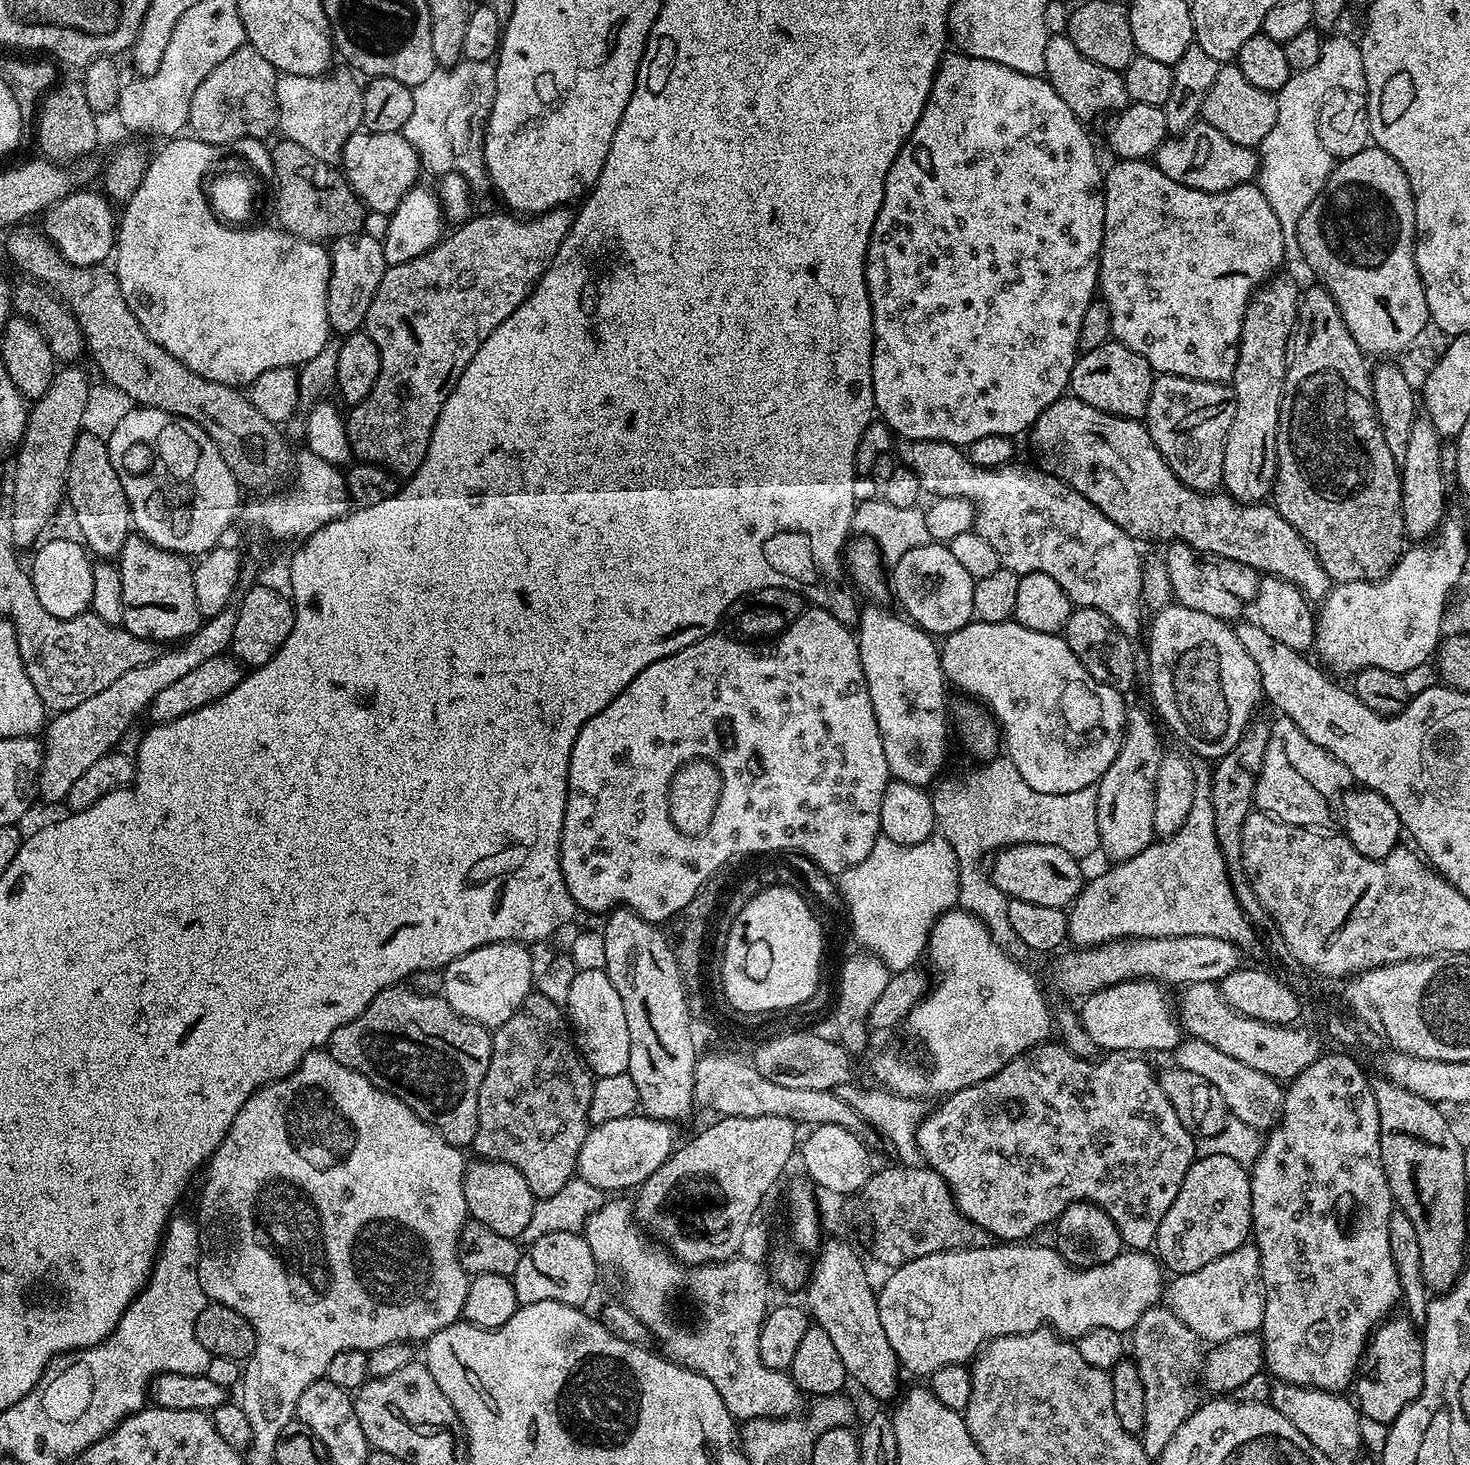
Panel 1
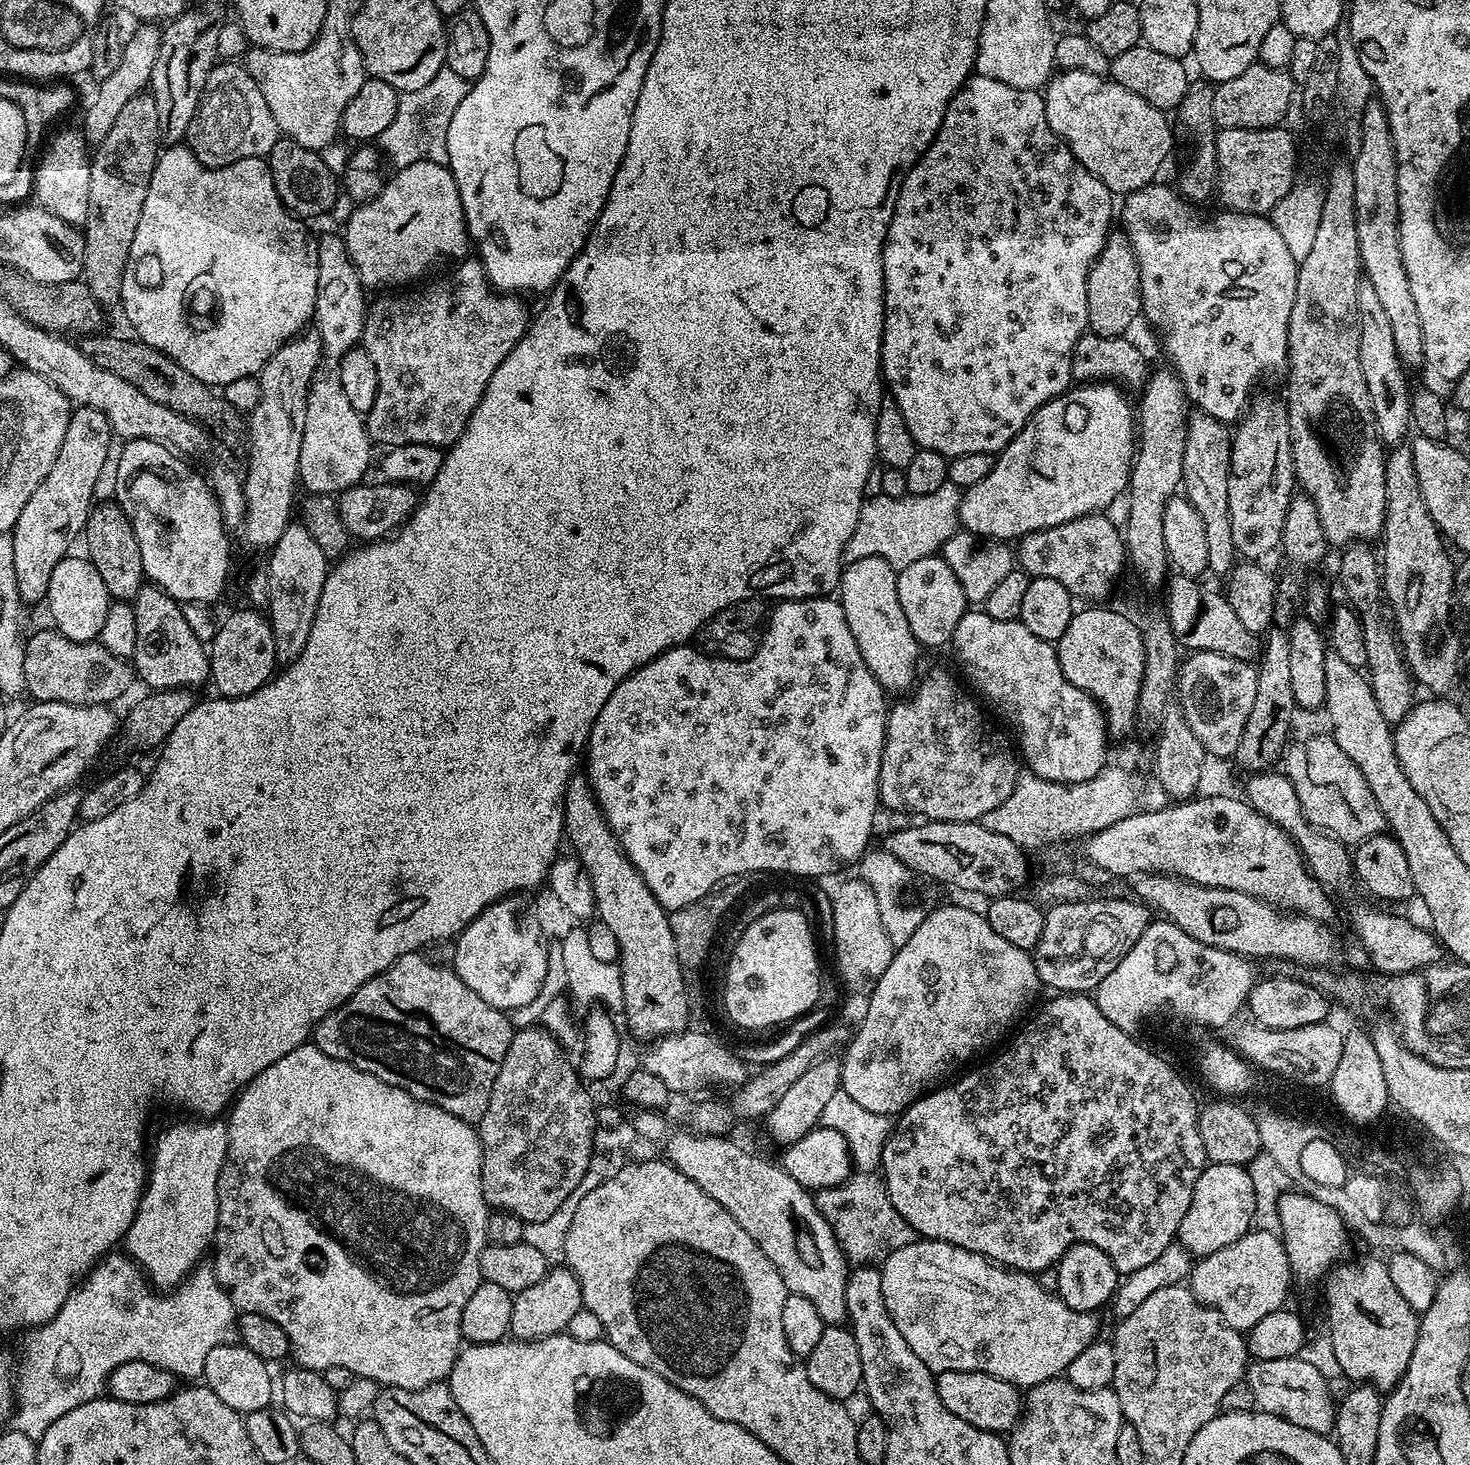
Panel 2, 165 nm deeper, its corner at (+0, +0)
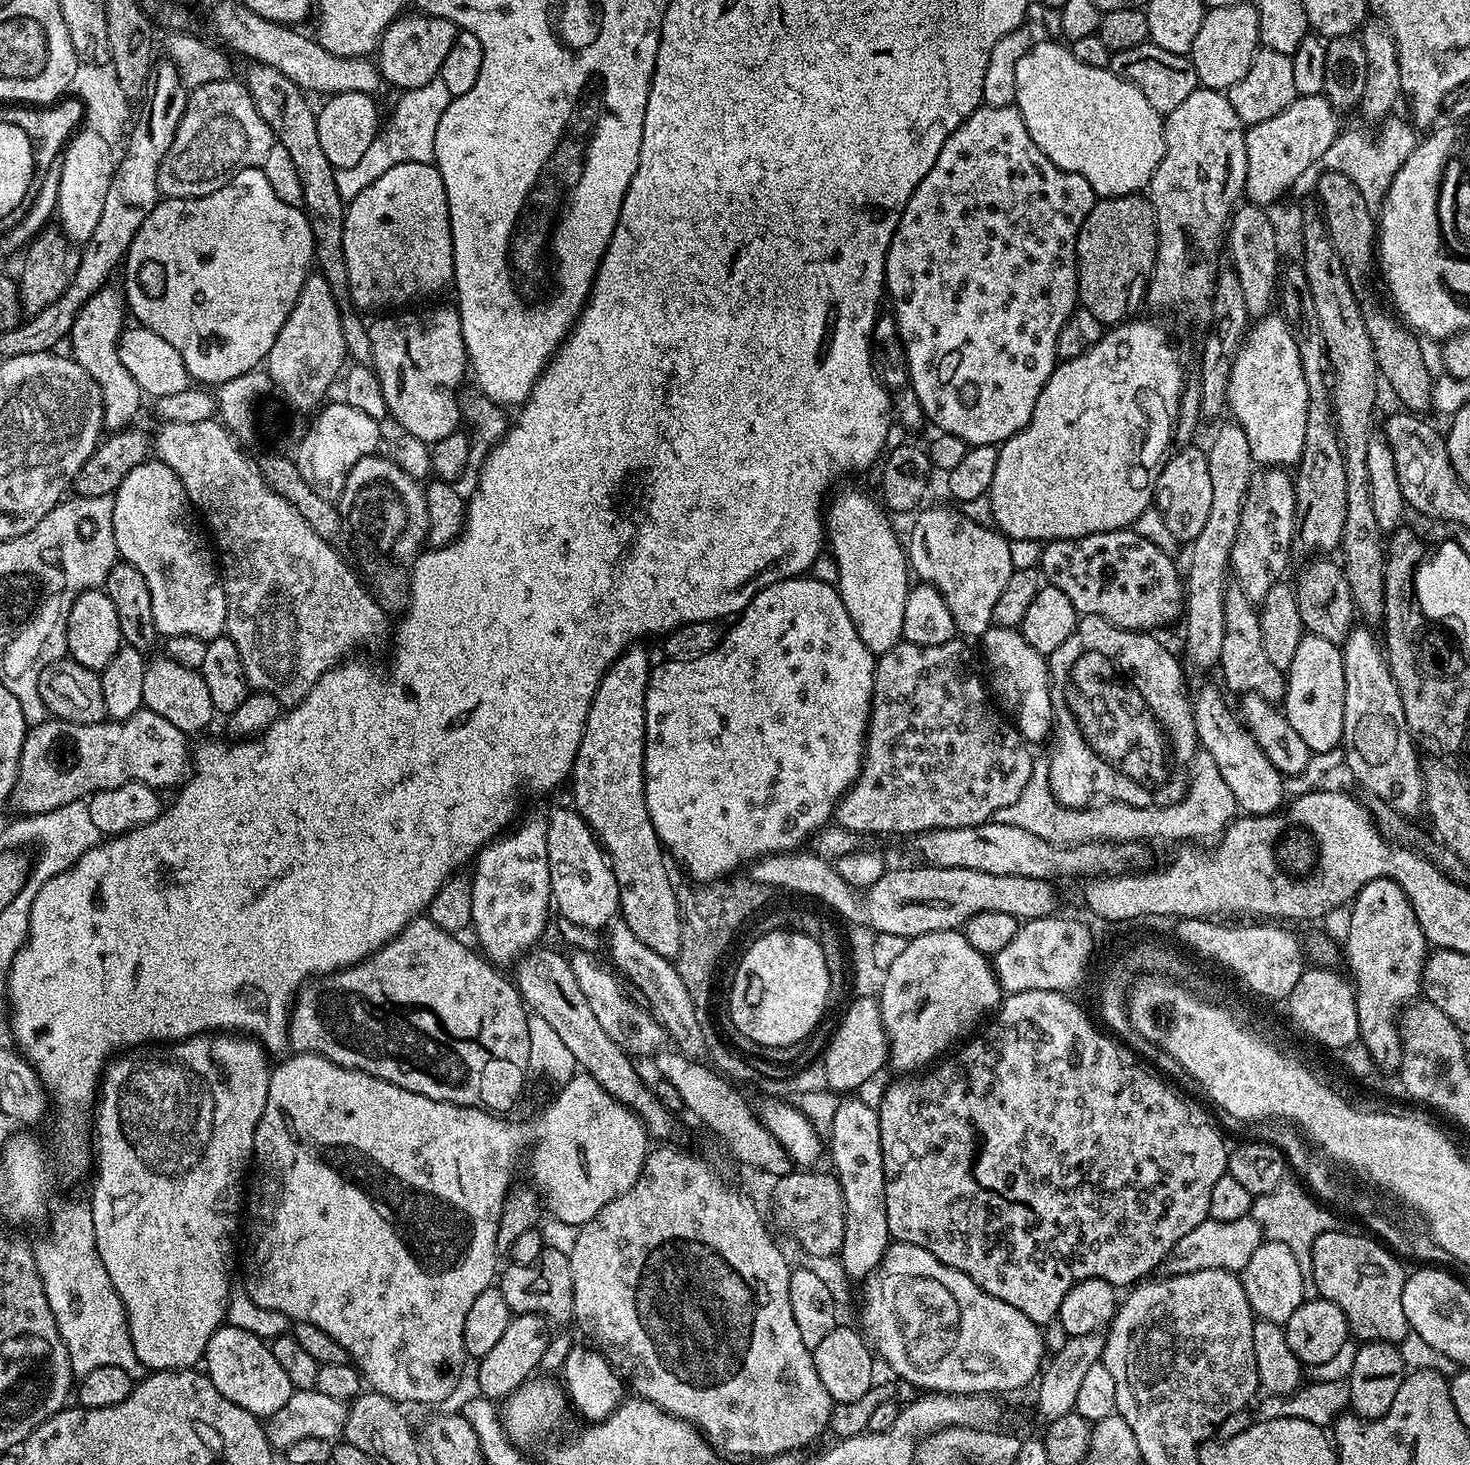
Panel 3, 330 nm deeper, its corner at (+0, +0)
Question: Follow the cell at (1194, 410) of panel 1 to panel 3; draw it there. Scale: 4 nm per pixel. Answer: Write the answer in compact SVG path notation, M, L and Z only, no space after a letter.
M1228 586L1224 590L1224 633L1218 671L1224 675L1223 687L1229 693L1232 691L1255 694L1263 700L1283 701L1285 673L1279 672L1270 663L1270 658L1266 658L1266 646L1262 642L1260 629L1260 613L1254 607L1253 601L1245 598L1243 590L1238 586Z

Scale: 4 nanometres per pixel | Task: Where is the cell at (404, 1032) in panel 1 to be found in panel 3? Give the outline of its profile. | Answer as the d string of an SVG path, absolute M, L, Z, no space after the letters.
M421 914L415 920L411 920L397 936L394 937L389 944L383 944L372 956L367 956L360 964L353 964L351 968L341 968L340 971L325 975L323 978L317 979L315 982L308 982L301 987L300 991L294 997L292 1005L292 1015L288 1017L288 1042L293 1053L298 1052L314 1052L318 1056L325 1056L330 1062L340 1064L343 1068L353 1068L359 1072L365 1072L371 1076L382 1078L386 1082L390 1082L394 1086L402 1086L402 1090L410 1090L414 1094L422 1094L426 1098L434 1098L441 1100L447 1104L460 1104L463 1108L482 1108L485 1112L493 1114L508 1114L512 1107L520 1100L520 1095L524 1092L524 1079L530 1076L528 1063L530 1062L530 1030L528 1029L529 1009L526 1007L524 1000L520 996L520 990L516 987L511 979L508 980L503 976L499 967L493 966L489 961L485 960L483 955L475 947L467 948L462 942L463 939L459 935L452 935L446 930L439 929L438 926L429 920L427 915Z

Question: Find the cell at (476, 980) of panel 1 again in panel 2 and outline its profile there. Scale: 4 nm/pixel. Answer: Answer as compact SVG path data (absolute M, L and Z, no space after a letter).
M520 894L503 896L498 903L484 908L454 940L457 954L451 967L482 1002L490 1002L495 1008L513 1010L534 1003L548 980L544 928L524 899Z

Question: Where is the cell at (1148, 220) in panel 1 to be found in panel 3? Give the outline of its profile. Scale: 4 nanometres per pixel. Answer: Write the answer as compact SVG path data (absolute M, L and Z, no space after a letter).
M1282 315L1259 317L1247 329L1230 370L1226 408L1230 416L1232 412L1231 419L1242 426L1257 465L1298 464L1306 439L1306 377L1298 347Z

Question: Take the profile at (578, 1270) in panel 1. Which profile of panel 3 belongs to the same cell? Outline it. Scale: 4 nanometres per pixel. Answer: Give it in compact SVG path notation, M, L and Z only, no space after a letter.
M536 1312L513 1315L512 1321L508 1323L506 1331L502 1334L502 1342L497 1342L494 1350L490 1350L490 1354L479 1357L480 1395L485 1396L487 1400L500 1402L511 1396L516 1389L521 1388L540 1367L542 1354L550 1339L548 1328L550 1329L549 1321Z

